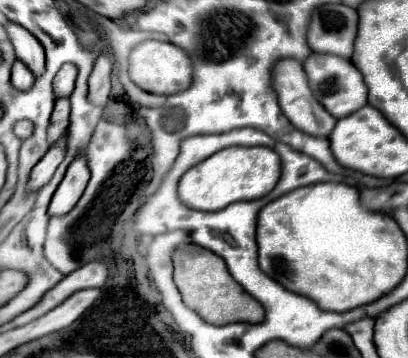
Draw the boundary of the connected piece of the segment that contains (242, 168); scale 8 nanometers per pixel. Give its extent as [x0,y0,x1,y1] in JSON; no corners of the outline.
[178,147,280,211]

